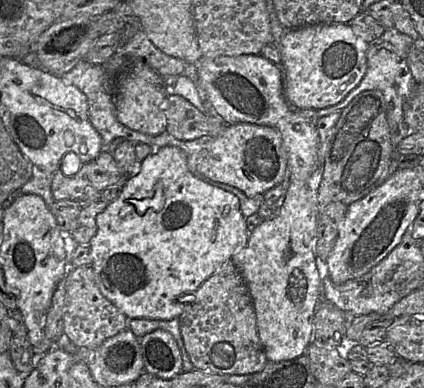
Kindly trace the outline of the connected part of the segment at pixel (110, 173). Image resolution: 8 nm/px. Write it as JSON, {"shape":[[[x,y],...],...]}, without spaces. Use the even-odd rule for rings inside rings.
{"shape":[[[101,151],[98,157],[82,164],[77,173],[66,176],[60,168],[53,173],[52,195],[56,201],[79,200],[87,192],[100,191],[106,187],[126,184],[128,174],[122,170],[114,160],[112,153]]]}

